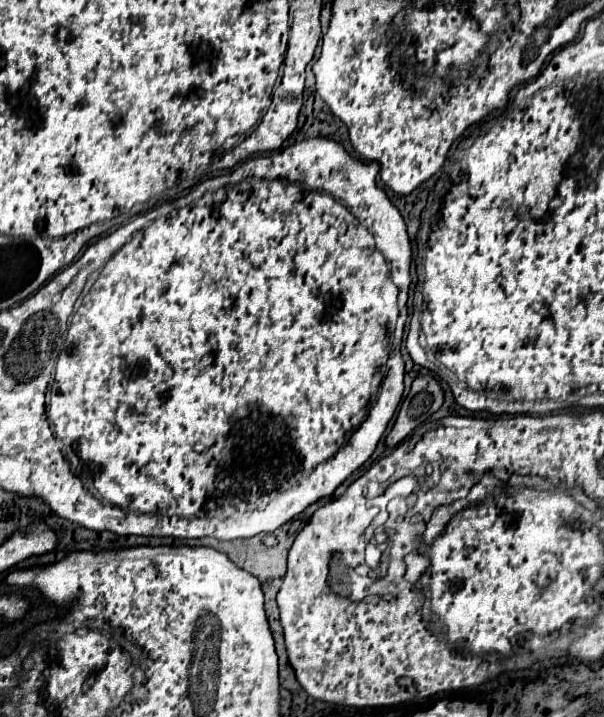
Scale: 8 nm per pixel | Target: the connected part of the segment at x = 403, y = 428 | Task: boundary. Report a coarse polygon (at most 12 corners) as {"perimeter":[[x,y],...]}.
{"perimeter":[[419,375],[401,401],[387,447],[397,447],[443,405],[443,389]]}

